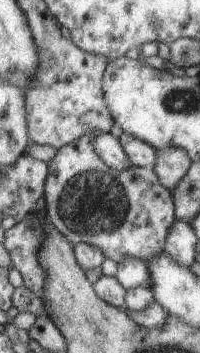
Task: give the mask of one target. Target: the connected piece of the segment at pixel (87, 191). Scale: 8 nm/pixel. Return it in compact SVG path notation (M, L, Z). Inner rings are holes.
M96 133L84 134L81 138L62 146L57 156L48 164L49 174L44 182L42 196L46 220L53 225L72 245L89 243L105 253L106 258L119 262L123 257L133 257L147 262L164 252L164 242L176 218L172 194L158 179L154 169L131 167L118 171L108 167L95 152L93 144Z

